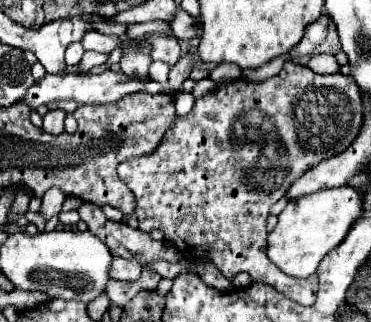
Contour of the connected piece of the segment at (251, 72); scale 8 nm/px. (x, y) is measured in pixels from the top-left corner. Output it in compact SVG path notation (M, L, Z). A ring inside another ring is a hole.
M289 53L280 55L279 57L271 60L263 66L256 69L246 69L242 71L241 78L243 80L260 82L264 81L272 76L275 76L280 72L284 63L290 58Z

